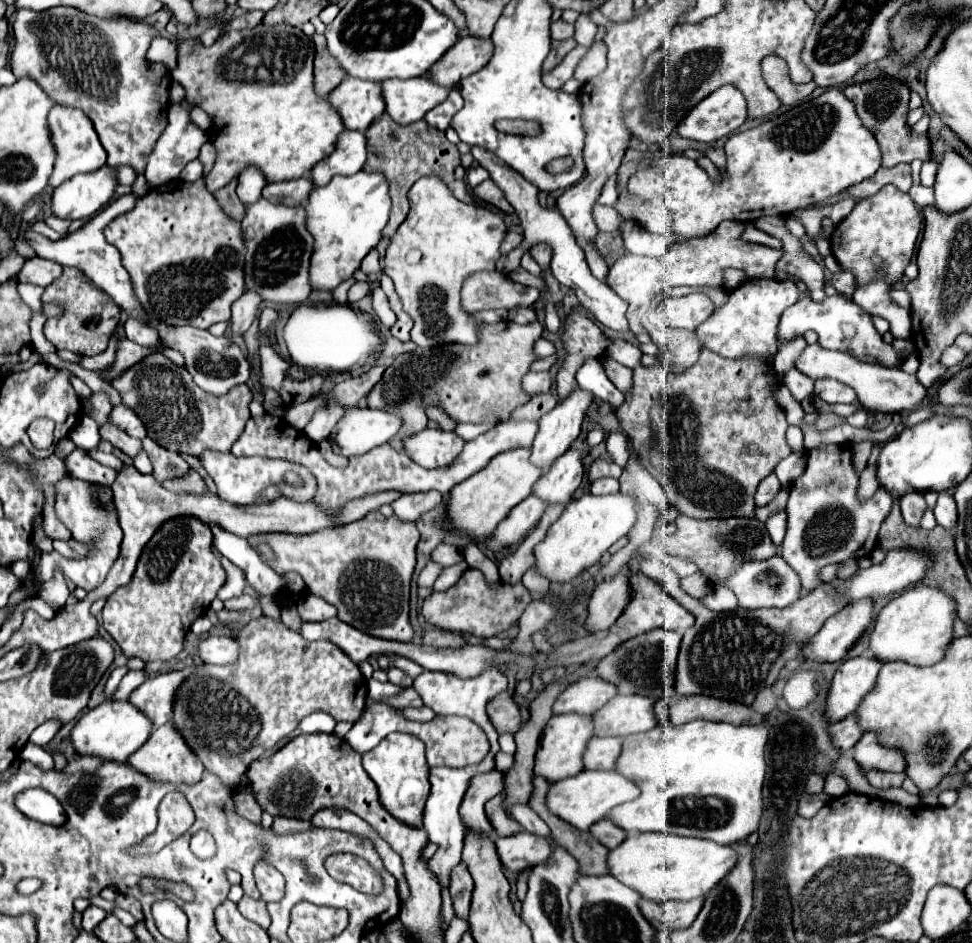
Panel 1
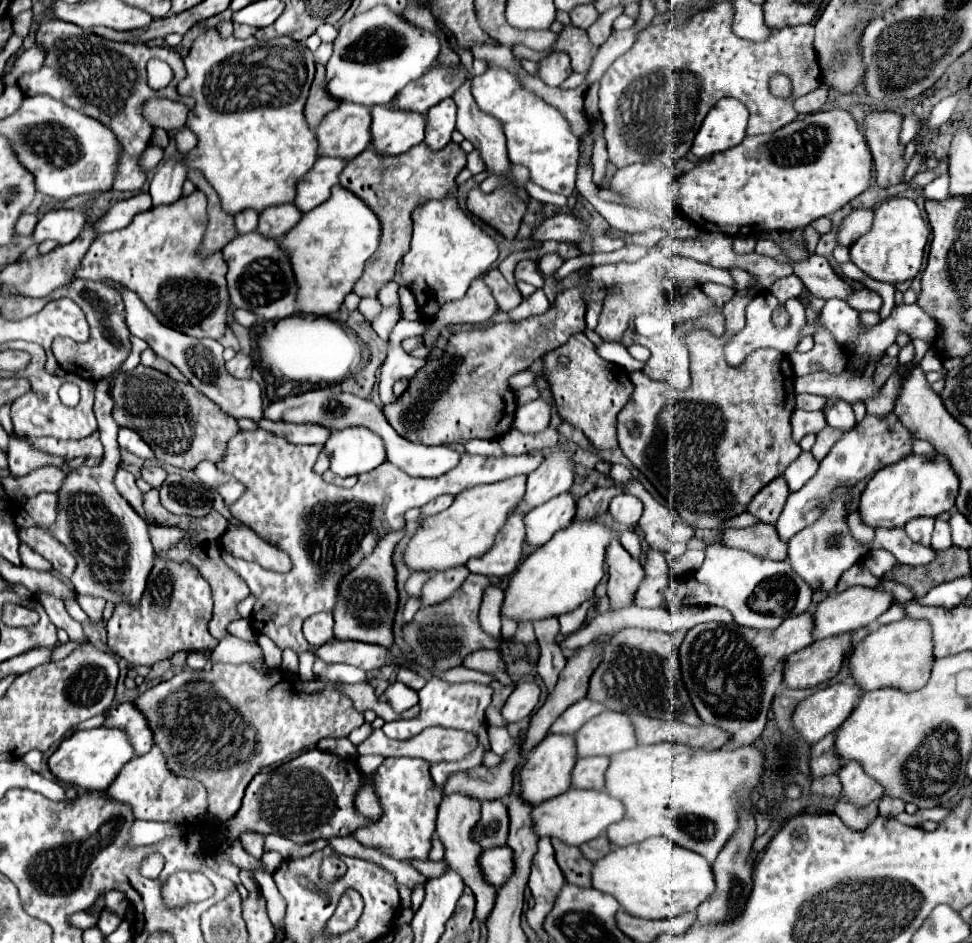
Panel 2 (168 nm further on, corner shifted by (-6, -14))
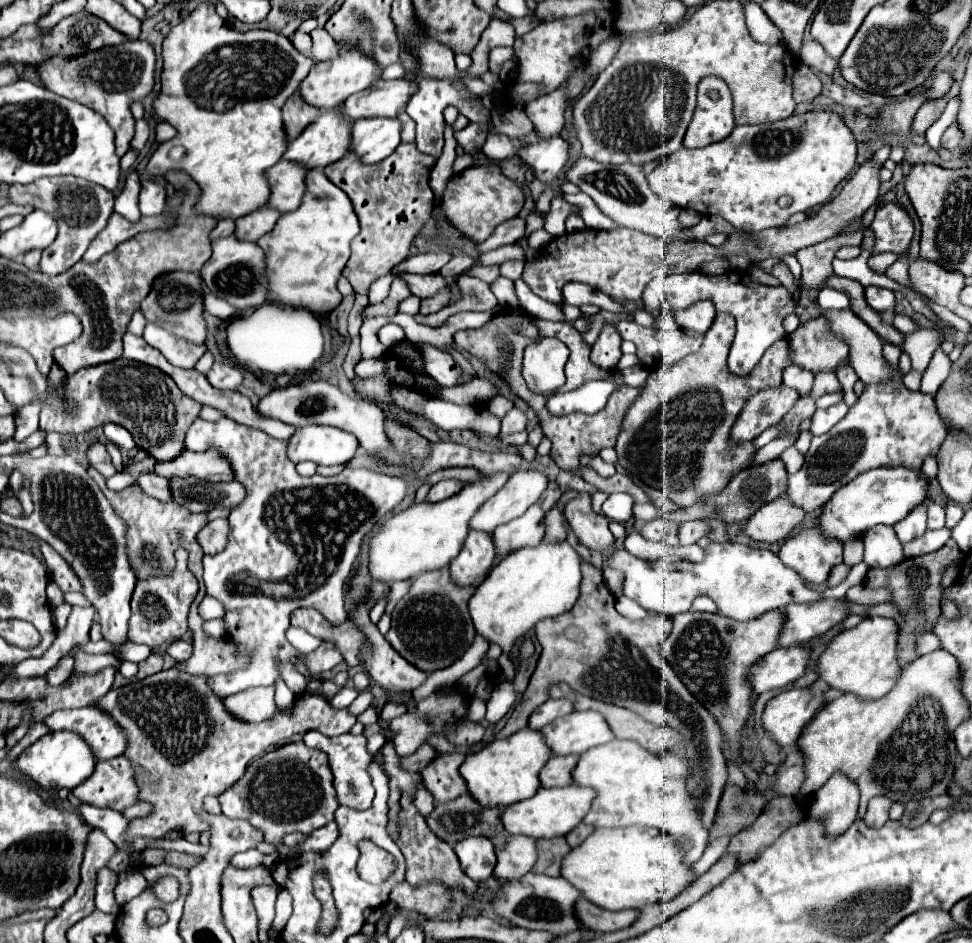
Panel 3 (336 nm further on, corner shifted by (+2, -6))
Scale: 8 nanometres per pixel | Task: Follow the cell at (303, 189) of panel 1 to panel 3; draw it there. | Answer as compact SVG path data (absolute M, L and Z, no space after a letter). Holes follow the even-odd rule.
M263 206L263 208L257 208L255 212L247 214L247 216L241 216L235 224L235 236L241 238L241 240L249 240L249 242L257 242L263 234L271 232L271 228L275 226L277 218L281 216L281 212L275 212L275 208L269 208L269 206Z

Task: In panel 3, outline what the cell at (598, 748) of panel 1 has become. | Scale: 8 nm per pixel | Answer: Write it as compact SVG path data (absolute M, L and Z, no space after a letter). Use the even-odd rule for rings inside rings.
M553 756L541 770L541 786L569 786L573 784L573 768L577 766L579 756Z

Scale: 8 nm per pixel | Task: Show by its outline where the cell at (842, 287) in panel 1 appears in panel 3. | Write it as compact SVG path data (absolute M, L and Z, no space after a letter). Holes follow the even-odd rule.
M867 286L865 288L865 300L875 312L881 312L881 310L895 306L893 290L887 290L887 288L881 288L881 286Z

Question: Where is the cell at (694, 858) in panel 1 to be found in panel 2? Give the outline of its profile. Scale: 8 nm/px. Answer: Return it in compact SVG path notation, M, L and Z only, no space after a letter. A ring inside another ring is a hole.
M647 838L637 844L613 848L609 856L593 862L591 884L599 892L611 894L621 910L647 920L673 918L691 912L705 902L715 888L711 864L701 854L665 838Z

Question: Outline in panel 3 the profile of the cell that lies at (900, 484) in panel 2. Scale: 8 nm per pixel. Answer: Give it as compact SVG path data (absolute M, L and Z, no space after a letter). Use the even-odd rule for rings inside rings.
M873 468L849 484L845 488L837 490L833 498L825 504L823 514L821 514L821 530L825 536L835 538L845 542L847 538L853 536L863 536L869 528L877 524L893 526L901 518L905 518L913 508L925 502L929 492L929 482L921 470L911 470L911 468Z

